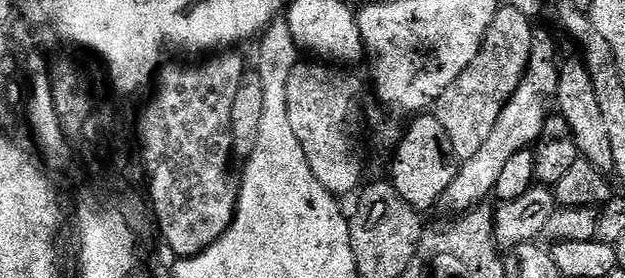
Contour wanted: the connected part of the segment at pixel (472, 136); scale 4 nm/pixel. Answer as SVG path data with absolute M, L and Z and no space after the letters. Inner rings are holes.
M499 16L491 20L491 28L487 28L479 56L475 56L475 60L459 75L455 84L451 84L451 88L447 88L447 92L443 92L437 101L435 117L447 131L451 148L459 160L475 156L475 152L483 148L487 136L491 136L491 128L495 128L495 120L499 120L499 112L503 112L525 75L535 26L530 19L508 17Z

